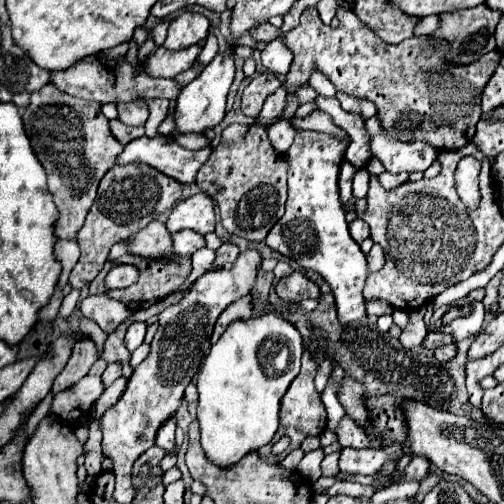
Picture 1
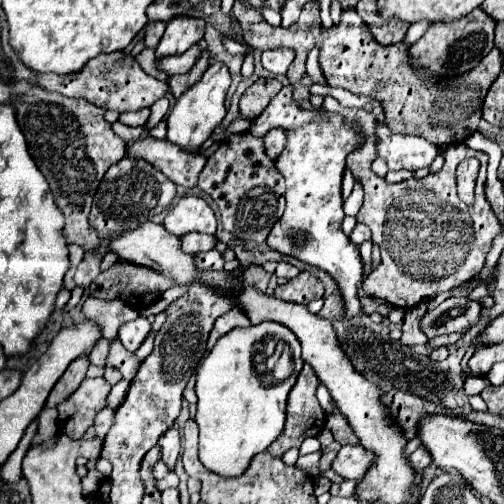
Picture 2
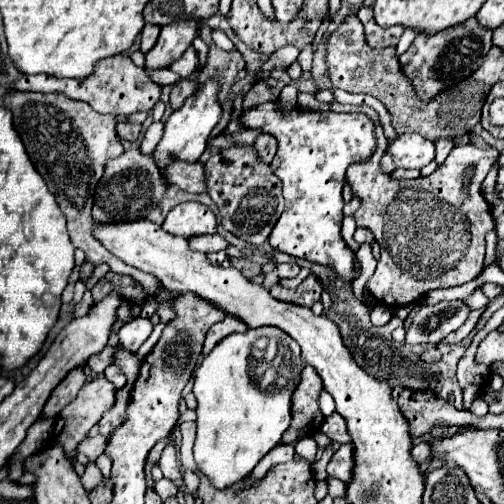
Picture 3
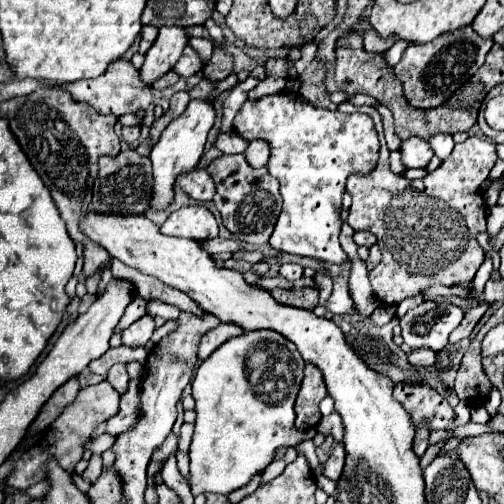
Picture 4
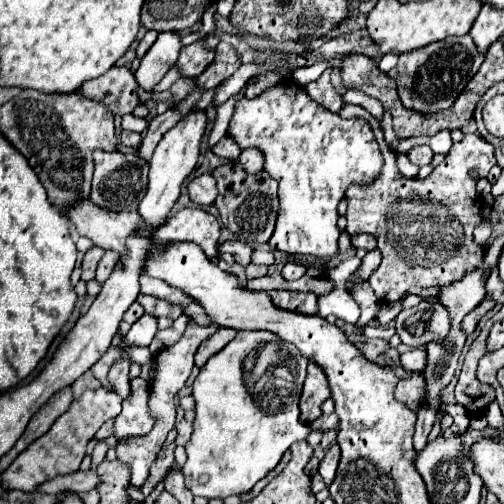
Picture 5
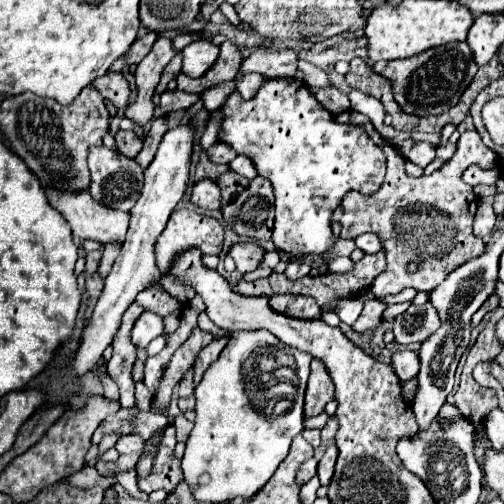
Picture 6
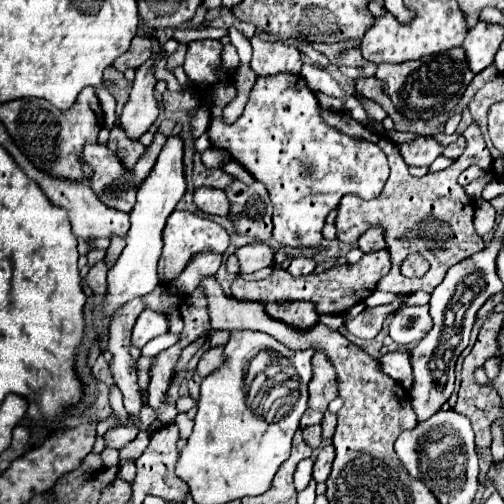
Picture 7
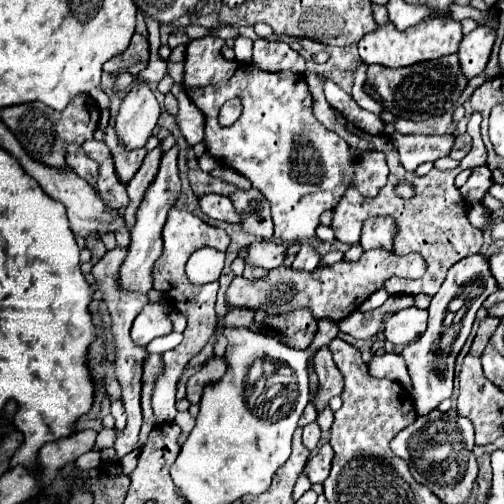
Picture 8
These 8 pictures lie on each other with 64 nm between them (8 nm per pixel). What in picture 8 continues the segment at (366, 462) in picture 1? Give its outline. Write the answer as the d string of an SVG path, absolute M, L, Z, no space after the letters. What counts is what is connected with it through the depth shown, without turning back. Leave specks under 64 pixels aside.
M324 444L314 458L310 458L310 462L306 464L306 476L312 484L322 484L328 474L330 474L330 464L332 464L332 446L330 444Z

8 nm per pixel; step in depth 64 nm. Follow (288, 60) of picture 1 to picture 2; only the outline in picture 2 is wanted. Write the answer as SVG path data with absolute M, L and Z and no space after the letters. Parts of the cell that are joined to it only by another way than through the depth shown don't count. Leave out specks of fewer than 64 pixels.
M276 48L262 54L262 66L272 74L286 74L292 60L294 60L294 50L290 48Z

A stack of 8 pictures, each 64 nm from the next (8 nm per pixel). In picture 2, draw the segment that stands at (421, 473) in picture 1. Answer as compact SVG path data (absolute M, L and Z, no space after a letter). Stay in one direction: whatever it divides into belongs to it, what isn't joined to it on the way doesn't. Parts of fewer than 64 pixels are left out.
M418 446L418 448L410 454L410 464L412 464L412 468L414 468L416 472L422 472L430 462L432 462L432 458L430 458L430 454L428 454L428 450L426 450L424 446Z

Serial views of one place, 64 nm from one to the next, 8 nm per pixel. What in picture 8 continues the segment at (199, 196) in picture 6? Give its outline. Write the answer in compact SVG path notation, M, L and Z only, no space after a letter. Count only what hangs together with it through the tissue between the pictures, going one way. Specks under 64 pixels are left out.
M206 194L200 198L200 208L212 220L220 220L220 222L228 222L228 224L240 224L240 214L236 214L230 198L226 198L226 196Z

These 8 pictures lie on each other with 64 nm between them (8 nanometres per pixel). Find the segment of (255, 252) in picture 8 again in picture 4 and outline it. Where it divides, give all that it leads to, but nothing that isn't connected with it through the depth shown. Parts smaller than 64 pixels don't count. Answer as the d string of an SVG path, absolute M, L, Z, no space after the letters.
M212 238L208 242L202 242L202 248L208 254L220 254L220 252L244 252L238 240L222 240L222 238Z

